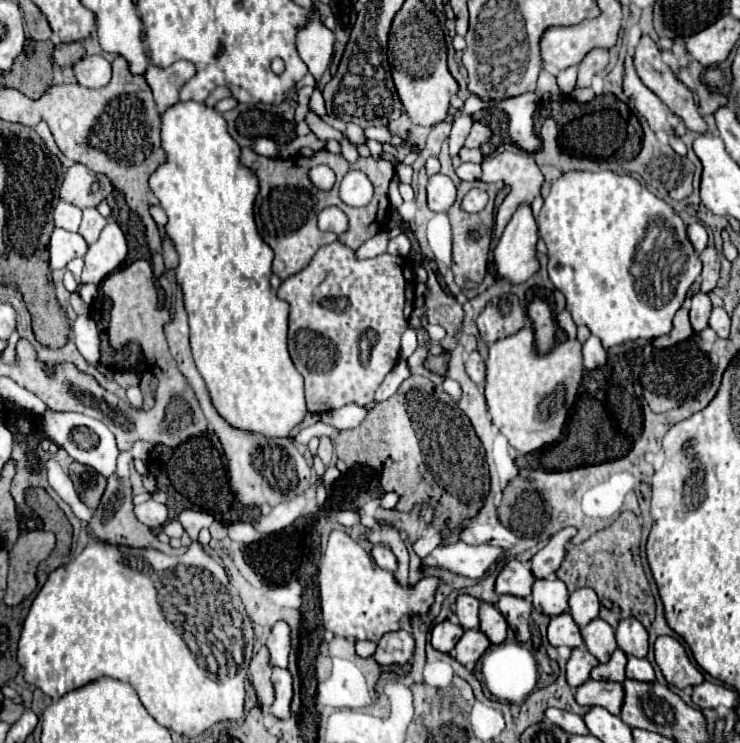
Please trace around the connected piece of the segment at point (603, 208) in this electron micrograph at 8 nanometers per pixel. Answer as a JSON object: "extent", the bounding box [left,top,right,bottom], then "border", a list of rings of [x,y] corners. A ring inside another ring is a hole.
{"extent":[537,171,703,349],"border":[[[613,171],[563,173],[545,197],[537,223],[539,235],[549,249],[547,271],[551,283],[565,295],[573,321],[589,327],[605,349],[625,341],[651,341],[667,335],[675,311],[683,305],[689,287],[703,269],[681,217],[631,175]],[[657,217],[673,225],[677,241],[671,265],[673,277],[669,279],[671,293],[667,293],[667,301],[663,299],[659,307],[639,301],[631,275],[635,247],[645,237],[649,221]]]}

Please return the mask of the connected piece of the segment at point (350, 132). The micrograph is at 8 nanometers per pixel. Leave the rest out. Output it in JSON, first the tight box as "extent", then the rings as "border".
{"extent":[345,122,366,144],"border":[[[352,122],[347,124],[347,132],[345,133],[345,137],[356,144],[362,144],[366,142],[364,129]]]}

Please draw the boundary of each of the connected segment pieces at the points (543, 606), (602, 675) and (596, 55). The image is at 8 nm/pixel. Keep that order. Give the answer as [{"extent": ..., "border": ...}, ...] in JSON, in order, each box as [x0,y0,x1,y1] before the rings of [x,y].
[{"extent":[533,577,569,617],"border":[[[557,577],[535,579],[535,583],[533,583],[535,611],[555,617],[555,615],[561,615],[567,611],[567,601],[569,601],[569,591],[561,579],[557,579]]]},{"extent":[591,649,627,683],"border":[[[615,649],[615,653],[609,659],[609,663],[599,663],[597,667],[593,667],[591,679],[605,679],[605,681],[623,683],[625,665],[627,665],[627,655],[621,649]]]},{"extent":[577,49,609,87],"border":[[[591,49],[587,53],[587,57],[581,61],[579,65],[579,79],[577,79],[577,87],[589,87],[591,85],[591,77],[599,71],[603,71],[609,63],[609,51],[607,49]]]}]

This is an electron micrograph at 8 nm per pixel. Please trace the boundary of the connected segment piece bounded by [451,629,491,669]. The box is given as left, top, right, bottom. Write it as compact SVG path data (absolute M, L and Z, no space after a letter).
M469 629L469 631L463 633L463 637L459 639L459 643L455 645L455 649L453 649L451 655L453 655L461 665L465 665L467 669L473 669L475 663L479 661L479 657L485 653L485 649L487 649L489 645L491 645L489 639L487 639L481 631Z

